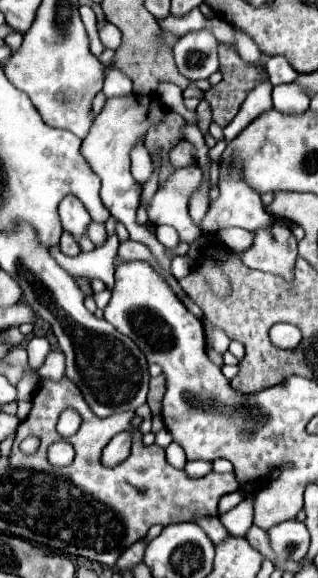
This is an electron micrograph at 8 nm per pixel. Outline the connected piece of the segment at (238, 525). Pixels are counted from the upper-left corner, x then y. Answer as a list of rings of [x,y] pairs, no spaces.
[[[250,492],[236,508],[232,508],[226,514],[220,514],[222,524],[226,526],[226,530],[232,536],[240,536],[244,538],[252,526],[252,518],[254,518],[254,496],[256,492]]]

